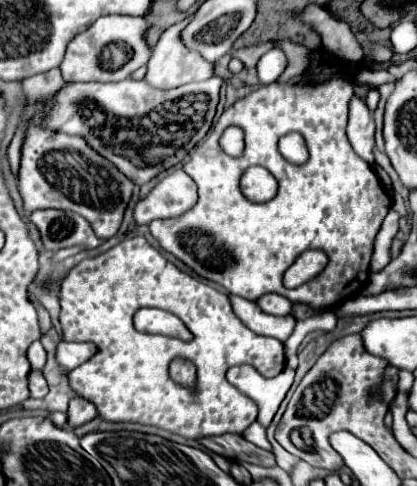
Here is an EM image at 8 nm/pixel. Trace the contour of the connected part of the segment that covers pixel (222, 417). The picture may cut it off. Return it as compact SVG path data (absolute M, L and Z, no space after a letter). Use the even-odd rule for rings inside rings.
M144 237L126 239L126 241L118 243L116 247L108 249L106 253L102 253L102 255L98 255L98 257L92 257L92 259L84 259L84 261L78 263L76 267L72 267L72 269L68 271L68 275L60 281L60 295L58 295L58 297L60 297L60 305L63 309L63 313L61 310L59 315L59 321L62 327L61 336L62 338L65 337L63 340L90 341L90 343L98 345L98 349L100 349L98 355L94 355L94 359L83 363L68 373L69 384L77 395L84 397L84 399L88 399L88 401L92 401L92 403L96 405L100 417L104 417L104 419L108 419L108 421L136 421L136 423L142 423L142 425L162 427L162 429L168 429L168 431L174 431L174 433L178 433L178 435L182 435L182 437L192 437L192 439L214 437L214 435L224 435L224 433L244 433L244 429L246 429L250 423L256 421L258 407L256 407L256 403L254 403L252 399L248 399L244 393L240 393L234 385L230 385L230 383L226 381L226 371L228 371L230 367L234 367L234 365L248 363L248 365L254 365L254 369L256 369L262 377L276 377L276 375L284 369L284 345L282 345L280 341L276 341L276 339L272 339L272 337L262 337L262 335L256 335L254 331L250 331L250 329L248 329L248 327L234 315L228 295L224 295L224 293L216 293L214 287L204 285L204 283L200 283L200 281L196 281L196 279L190 279L188 273L182 273L178 267L172 267L172 263L166 261L166 259L164 259L164 257L162 257L162 255L160 255L160 253L158 253L158 251L144 239ZM142 307L168 309L170 313L178 315L178 317L182 319L182 323L190 327L192 341L182 341L182 339L174 339L174 337L166 337L166 335L146 335L146 333L138 333L138 331L134 329L134 325L132 325L132 317L134 317L134 313L136 313L138 309L142 309ZM69 315L70 320L68 320L68 325L64 325L63 327L61 316L68 317ZM174 357L186 357L186 359L194 361L194 365L196 365L196 383L194 383L192 389L188 389L188 387L184 387L184 385L180 385L180 383L174 383L174 381L170 379L170 375L168 375L168 365L170 365L170 361L172 361Z

